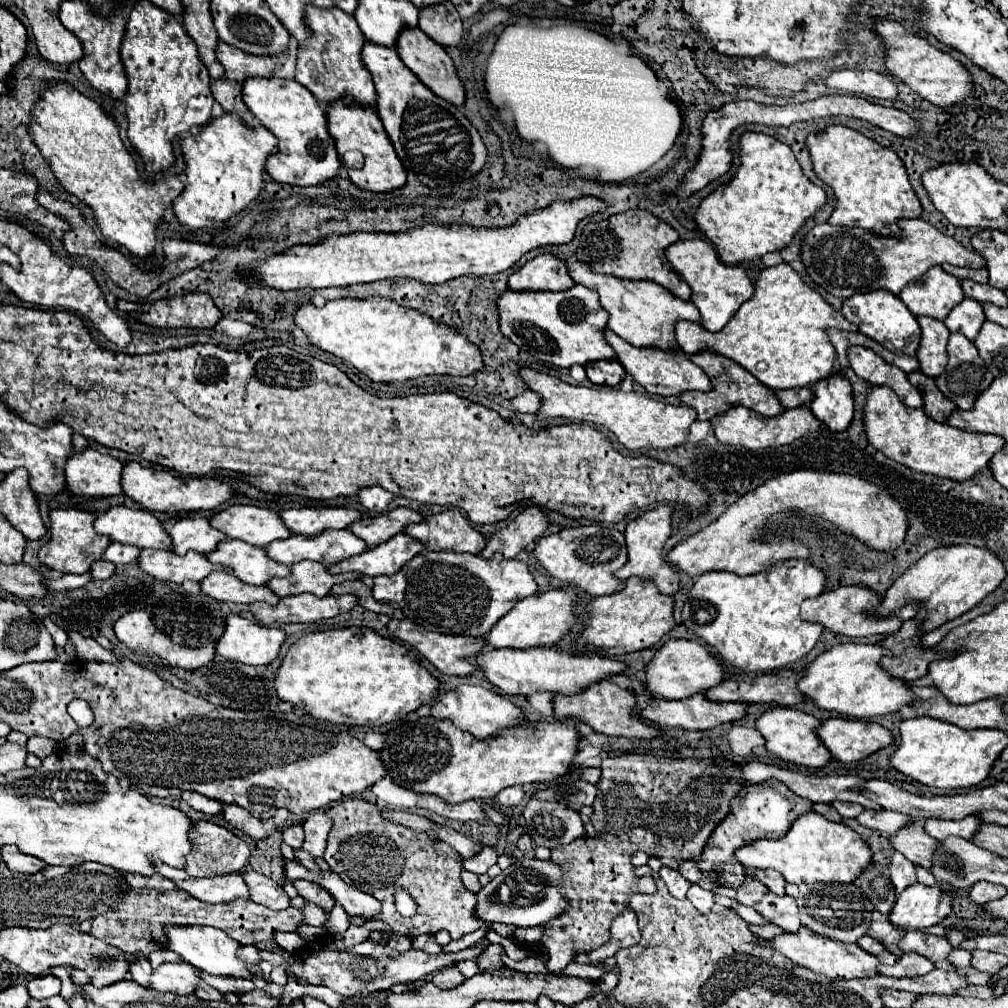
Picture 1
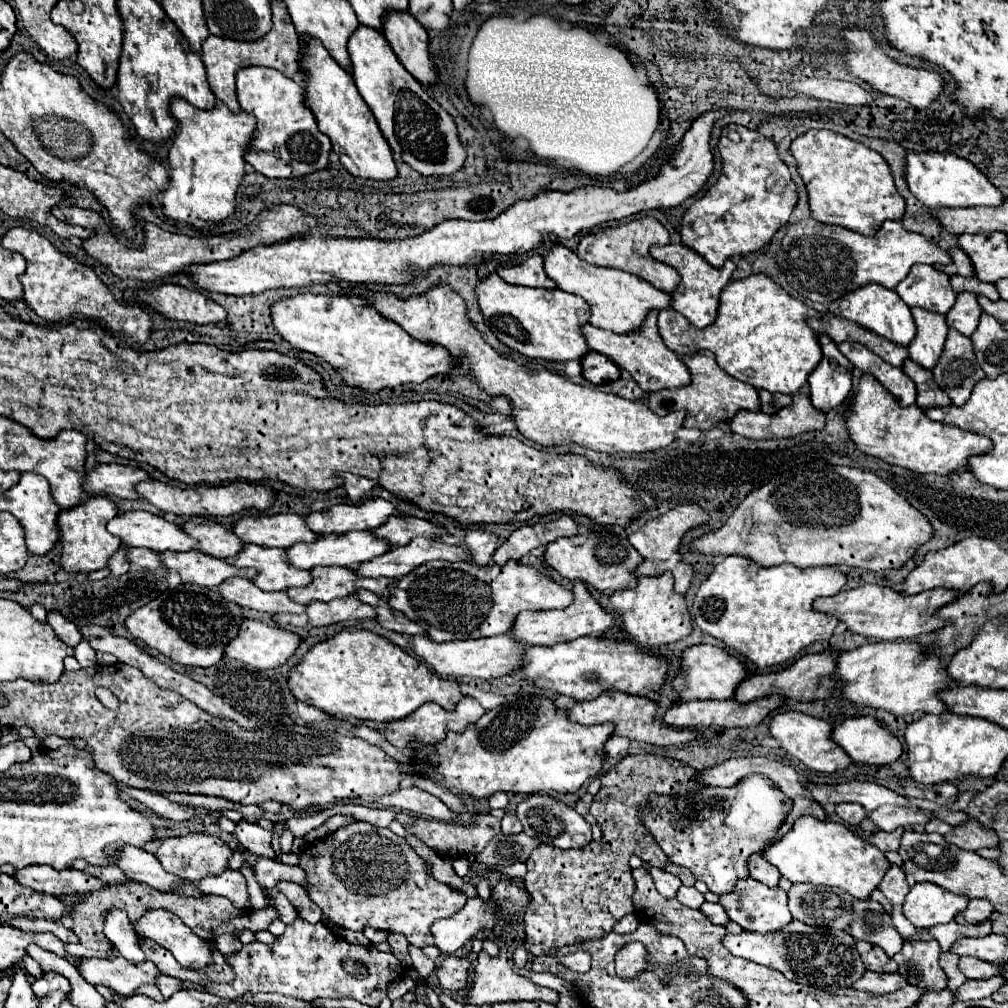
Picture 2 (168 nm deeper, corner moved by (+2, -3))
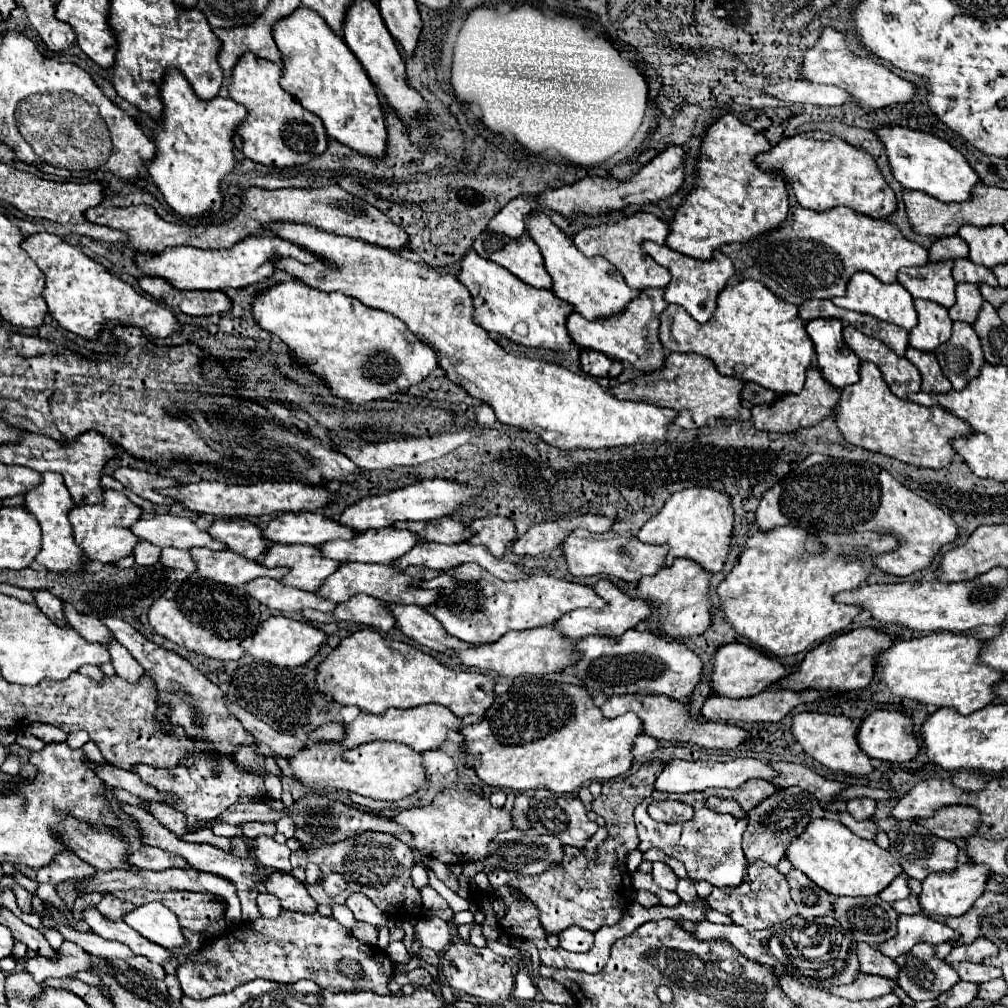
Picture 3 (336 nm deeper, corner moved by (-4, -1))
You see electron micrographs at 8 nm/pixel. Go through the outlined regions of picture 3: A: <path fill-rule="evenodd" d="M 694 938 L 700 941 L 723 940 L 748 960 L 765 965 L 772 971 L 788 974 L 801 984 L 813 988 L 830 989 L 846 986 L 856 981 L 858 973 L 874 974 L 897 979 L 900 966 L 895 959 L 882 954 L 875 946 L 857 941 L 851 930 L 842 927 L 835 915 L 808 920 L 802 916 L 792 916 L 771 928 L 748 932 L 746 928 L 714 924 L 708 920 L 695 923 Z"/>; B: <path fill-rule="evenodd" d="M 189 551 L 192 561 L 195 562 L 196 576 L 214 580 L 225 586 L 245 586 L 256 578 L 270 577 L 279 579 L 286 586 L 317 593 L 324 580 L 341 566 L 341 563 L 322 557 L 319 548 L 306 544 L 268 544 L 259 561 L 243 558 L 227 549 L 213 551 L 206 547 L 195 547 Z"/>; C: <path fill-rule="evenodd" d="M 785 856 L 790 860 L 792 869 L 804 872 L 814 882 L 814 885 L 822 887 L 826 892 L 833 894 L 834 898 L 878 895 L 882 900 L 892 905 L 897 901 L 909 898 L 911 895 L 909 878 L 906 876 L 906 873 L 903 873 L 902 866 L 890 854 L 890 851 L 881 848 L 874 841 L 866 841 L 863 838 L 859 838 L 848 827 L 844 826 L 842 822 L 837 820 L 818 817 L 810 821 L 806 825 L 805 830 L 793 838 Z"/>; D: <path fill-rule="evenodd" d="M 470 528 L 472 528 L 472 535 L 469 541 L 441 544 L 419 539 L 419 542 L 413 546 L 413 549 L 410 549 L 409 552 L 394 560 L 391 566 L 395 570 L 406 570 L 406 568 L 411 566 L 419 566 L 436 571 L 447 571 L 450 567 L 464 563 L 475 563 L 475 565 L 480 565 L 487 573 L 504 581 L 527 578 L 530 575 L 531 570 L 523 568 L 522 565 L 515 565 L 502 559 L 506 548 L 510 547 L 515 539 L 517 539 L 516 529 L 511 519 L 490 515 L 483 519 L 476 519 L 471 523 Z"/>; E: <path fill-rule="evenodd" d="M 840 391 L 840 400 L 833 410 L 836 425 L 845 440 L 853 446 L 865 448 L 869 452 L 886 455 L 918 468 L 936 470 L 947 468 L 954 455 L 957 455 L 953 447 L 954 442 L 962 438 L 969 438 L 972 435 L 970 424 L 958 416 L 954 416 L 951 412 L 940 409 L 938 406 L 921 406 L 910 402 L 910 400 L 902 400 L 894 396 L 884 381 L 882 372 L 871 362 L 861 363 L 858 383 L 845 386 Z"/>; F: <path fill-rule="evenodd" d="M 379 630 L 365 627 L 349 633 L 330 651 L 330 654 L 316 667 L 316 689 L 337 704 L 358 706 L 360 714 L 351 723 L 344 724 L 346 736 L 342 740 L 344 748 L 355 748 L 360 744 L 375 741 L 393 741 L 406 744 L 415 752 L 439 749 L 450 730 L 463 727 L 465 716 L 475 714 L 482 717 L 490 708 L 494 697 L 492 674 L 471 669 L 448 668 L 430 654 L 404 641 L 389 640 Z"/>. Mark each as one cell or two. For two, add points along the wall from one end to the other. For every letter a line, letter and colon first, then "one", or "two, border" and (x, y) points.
A: two, border (857, 941), (856, 955), (860, 972)
B: two, border (258, 562), (265, 567), (284, 566), (288, 570), (278, 578)
C: two, border (903, 873), (899, 873), (876, 894)
D: two, border (469, 541), (484, 545), (494, 556), (501, 559)
E: one
F: two, border (361, 712), (380, 715), (389, 708), (414, 707), (434, 702), (444, 705), (462, 718)

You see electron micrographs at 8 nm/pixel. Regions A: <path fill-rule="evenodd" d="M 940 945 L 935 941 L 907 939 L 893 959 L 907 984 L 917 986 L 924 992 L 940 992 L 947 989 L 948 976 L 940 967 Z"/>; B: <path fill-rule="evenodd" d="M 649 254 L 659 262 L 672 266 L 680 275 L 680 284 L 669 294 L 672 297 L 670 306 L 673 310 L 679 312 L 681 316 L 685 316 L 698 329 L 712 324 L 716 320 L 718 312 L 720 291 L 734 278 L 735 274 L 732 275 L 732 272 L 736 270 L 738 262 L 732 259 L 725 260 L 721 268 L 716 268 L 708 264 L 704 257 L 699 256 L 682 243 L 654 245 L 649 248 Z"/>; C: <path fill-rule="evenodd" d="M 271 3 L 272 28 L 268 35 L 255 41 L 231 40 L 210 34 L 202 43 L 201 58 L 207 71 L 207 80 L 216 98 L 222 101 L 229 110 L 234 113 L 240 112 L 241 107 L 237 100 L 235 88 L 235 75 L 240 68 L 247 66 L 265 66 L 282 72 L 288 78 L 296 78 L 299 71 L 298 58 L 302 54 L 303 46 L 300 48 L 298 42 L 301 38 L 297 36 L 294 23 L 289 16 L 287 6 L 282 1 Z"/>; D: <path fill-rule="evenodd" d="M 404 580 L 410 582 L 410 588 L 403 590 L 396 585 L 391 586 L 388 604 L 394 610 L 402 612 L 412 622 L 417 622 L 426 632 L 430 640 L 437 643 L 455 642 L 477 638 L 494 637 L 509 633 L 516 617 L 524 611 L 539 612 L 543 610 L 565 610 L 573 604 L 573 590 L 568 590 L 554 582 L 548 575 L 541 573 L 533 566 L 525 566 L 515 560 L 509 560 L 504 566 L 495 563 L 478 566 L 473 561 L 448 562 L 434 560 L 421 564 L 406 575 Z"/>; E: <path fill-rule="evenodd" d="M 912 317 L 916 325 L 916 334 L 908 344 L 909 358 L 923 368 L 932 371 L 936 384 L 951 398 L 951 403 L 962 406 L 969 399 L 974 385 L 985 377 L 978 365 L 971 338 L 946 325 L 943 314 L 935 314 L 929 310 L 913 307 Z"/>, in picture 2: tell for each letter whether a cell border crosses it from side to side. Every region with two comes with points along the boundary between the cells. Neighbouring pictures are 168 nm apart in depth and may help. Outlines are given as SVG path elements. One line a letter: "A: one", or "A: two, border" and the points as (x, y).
A: one
B: one
C: one
D: one
E: two, border (949, 329), (939, 358), (931, 370)

